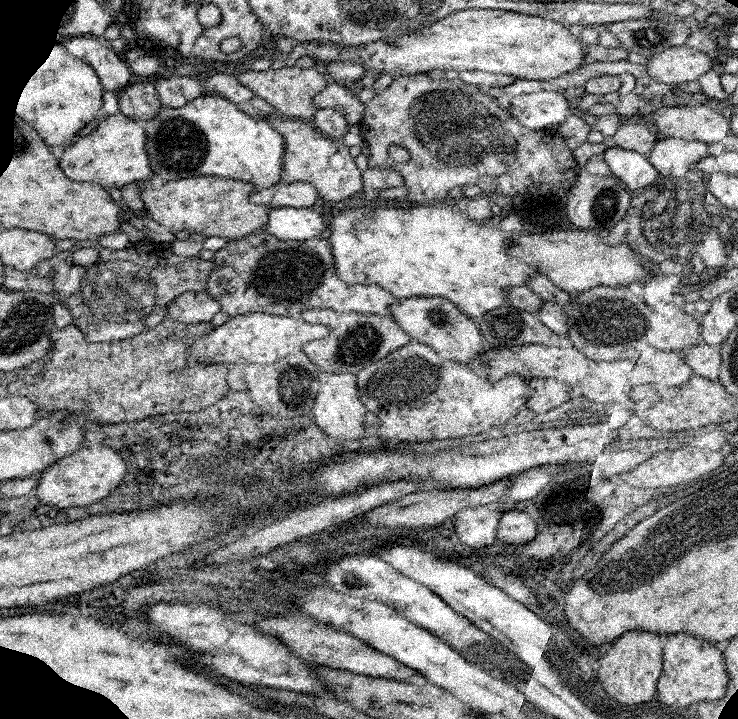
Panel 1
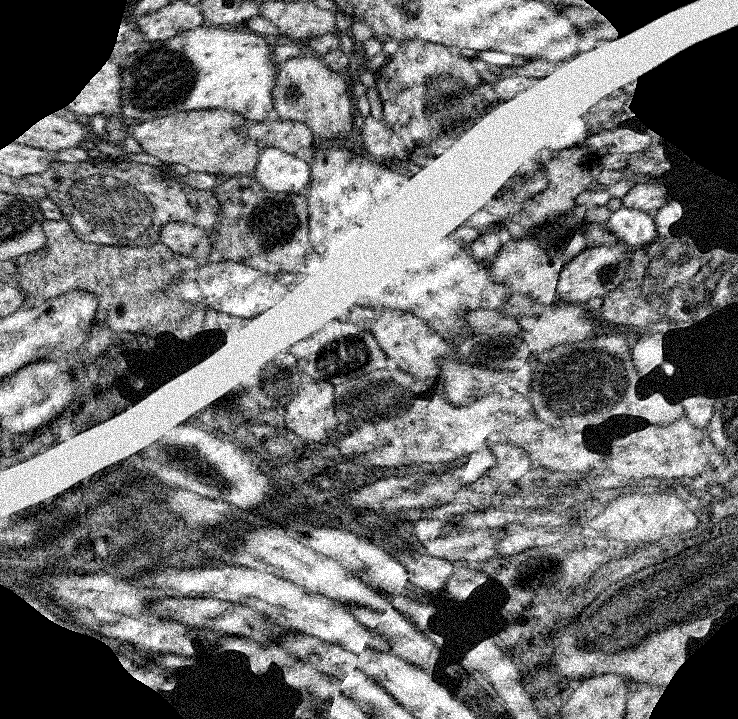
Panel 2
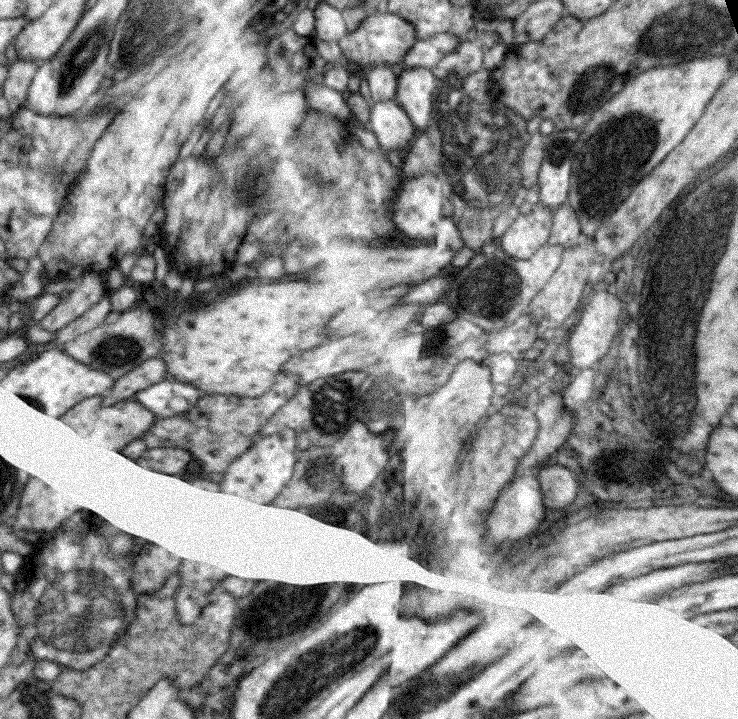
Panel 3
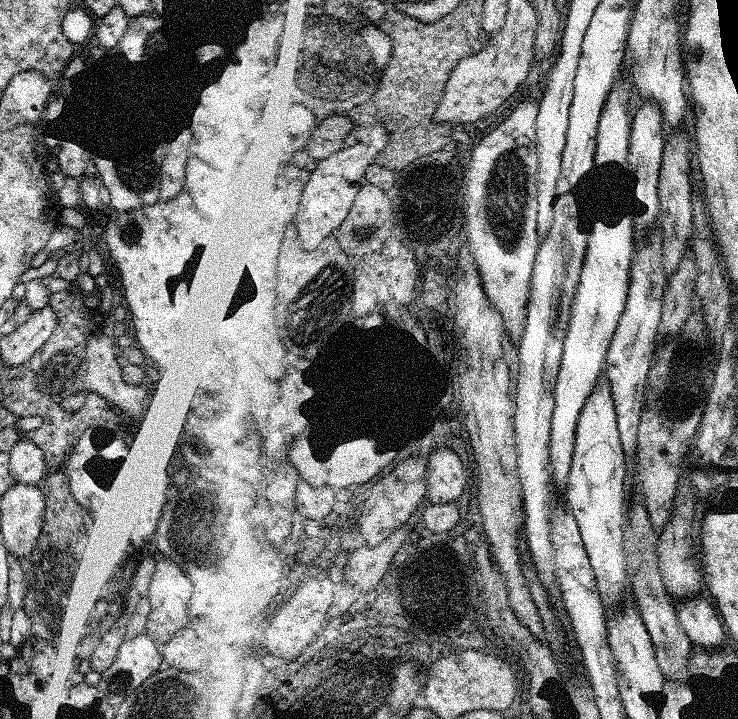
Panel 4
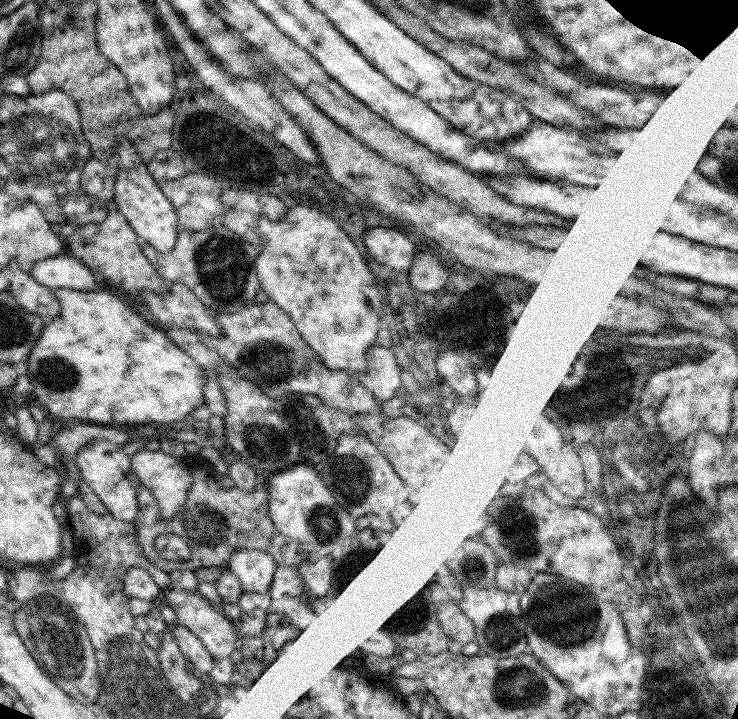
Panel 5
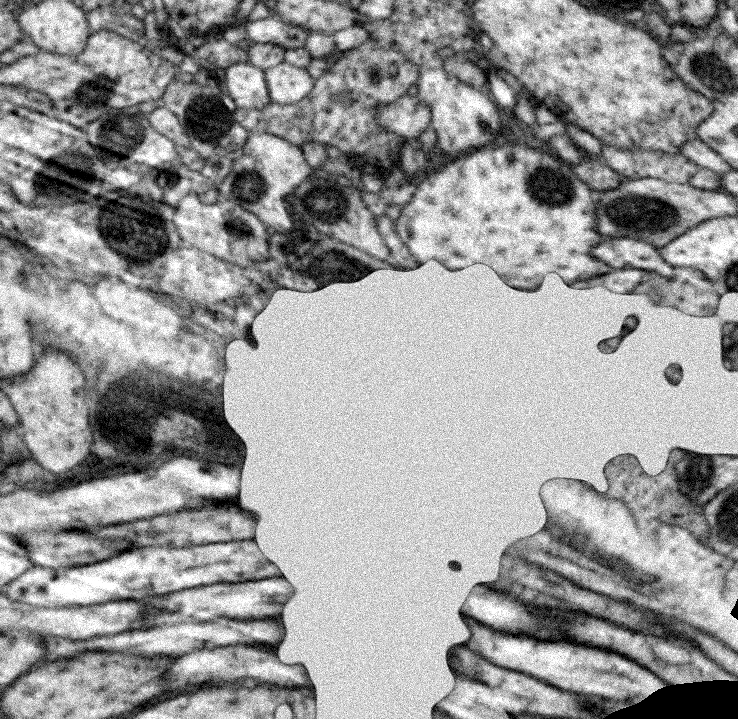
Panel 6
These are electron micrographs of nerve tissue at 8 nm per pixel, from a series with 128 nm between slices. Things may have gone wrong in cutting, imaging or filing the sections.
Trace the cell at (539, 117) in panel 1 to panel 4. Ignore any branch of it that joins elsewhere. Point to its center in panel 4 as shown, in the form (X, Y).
(21, 343)

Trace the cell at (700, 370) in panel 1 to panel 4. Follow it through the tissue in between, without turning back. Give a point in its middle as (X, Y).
(184, 649)

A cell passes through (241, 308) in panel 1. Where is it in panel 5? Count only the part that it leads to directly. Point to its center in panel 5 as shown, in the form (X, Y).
(112, 249)

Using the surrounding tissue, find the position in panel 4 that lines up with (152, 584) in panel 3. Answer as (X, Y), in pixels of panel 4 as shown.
(345, 129)

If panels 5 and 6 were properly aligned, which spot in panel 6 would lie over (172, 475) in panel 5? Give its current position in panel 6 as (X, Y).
(385, 127)

